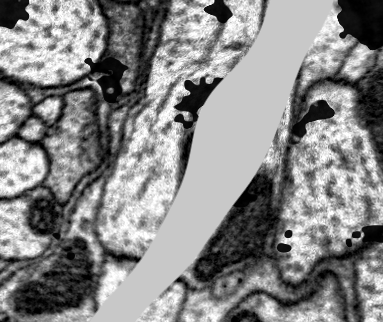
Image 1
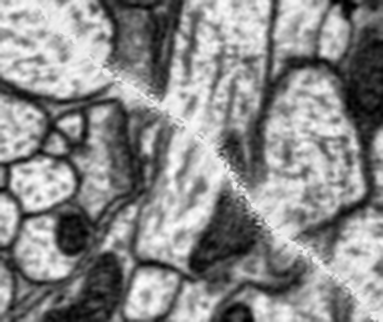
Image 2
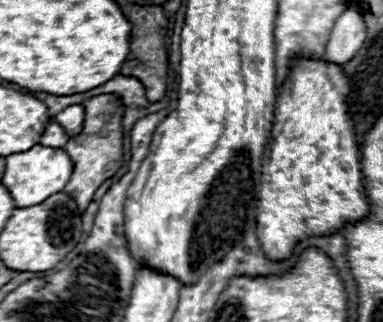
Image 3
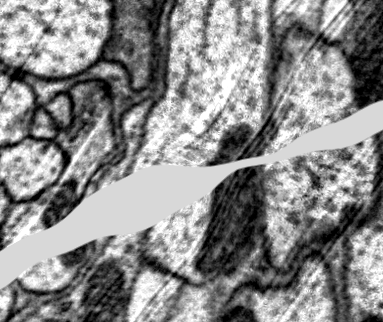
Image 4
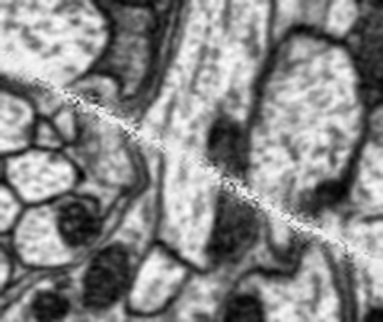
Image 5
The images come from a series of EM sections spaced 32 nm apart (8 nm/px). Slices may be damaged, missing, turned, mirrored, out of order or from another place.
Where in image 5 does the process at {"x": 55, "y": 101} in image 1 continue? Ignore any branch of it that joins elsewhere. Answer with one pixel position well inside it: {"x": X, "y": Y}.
{"x": 66, "y": 124}

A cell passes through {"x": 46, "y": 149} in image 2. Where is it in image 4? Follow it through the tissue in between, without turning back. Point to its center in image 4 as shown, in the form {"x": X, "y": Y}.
{"x": 43, "y": 127}

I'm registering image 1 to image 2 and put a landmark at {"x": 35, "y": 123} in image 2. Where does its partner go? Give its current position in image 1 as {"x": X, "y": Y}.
{"x": 16, "y": 108}

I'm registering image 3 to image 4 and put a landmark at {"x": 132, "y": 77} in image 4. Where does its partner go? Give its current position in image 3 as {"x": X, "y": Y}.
{"x": 147, "y": 90}

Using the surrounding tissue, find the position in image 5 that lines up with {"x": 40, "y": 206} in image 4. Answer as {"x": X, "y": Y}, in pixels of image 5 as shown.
{"x": 54, "y": 212}

